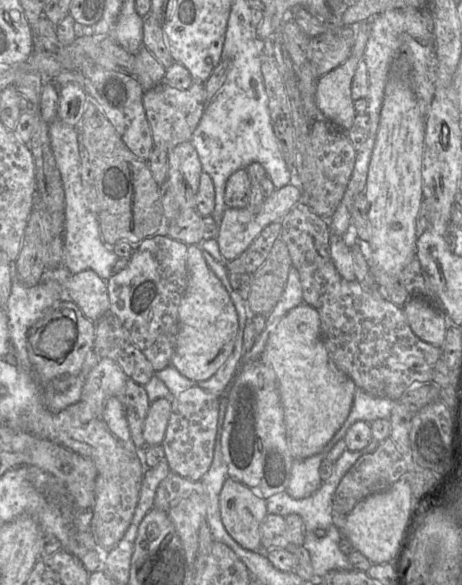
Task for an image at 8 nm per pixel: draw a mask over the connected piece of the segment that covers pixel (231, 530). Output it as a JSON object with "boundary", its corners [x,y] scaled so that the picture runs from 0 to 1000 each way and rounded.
{"boundary":[[[494,815],[476,843],[474,863],[496,915],[522,935],[565,942],[565,896],[580,880],[576,853]]]}

